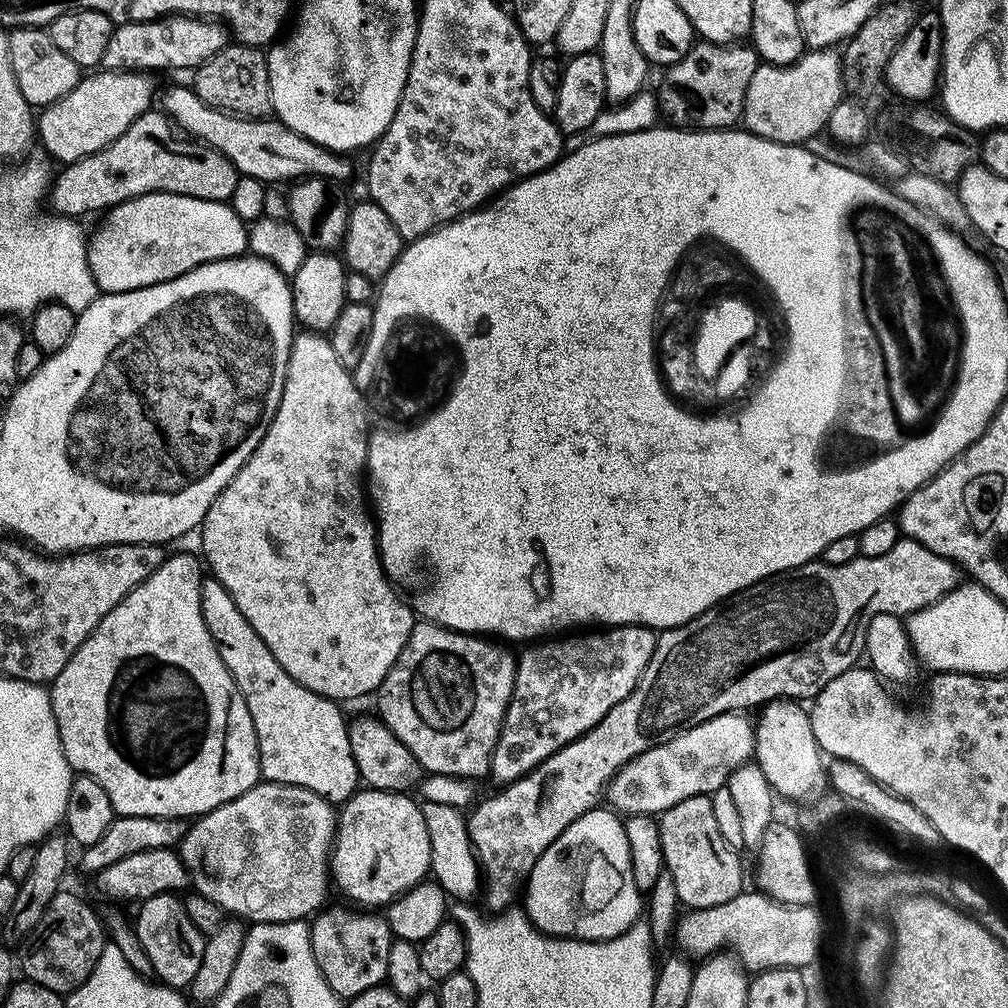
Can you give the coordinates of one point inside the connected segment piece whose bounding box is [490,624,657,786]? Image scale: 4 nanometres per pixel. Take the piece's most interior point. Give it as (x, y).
(563, 688)

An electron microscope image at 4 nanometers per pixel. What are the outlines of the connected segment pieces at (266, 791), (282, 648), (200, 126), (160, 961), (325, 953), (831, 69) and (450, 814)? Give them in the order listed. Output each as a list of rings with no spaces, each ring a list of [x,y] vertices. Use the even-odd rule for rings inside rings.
[[[261,782],[250,790],[246,790],[246,794],[242,794],[238,798],[218,806],[213,812],[207,812],[205,816],[199,817],[193,823],[196,825],[193,828],[191,825],[185,831],[184,837],[180,839],[178,845],[180,860],[184,864],[184,869],[188,872],[188,879],[195,895],[210,898],[210,902],[214,902],[226,914],[231,914],[241,921],[251,922],[252,924],[273,924],[274,922],[304,920],[311,917],[325,903],[323,900],[324,895],[328,892],[328,888],[330,892],[330,853],[332,851],[332,842],[336,838],[337,815],[337,809],[314,790],[306,790],[302,786],[294,786],[293,784]]]
[[[304,330],[304,331],[301,331],[301,332],[300,332],[300,333],[299,333],[299,335],[297,335],[297,336],[296,336],[296,337],[295,337],[295,339],[293,339],[293,341],[292,341],[292,349],[291,349],[291,350],[290,350],[290,362],[289,362],[289,363],[288,363],[288,369],[287,369],[287,370],[286,370],[286,382],[285,382],[285,383],[284,383],[284,389],[283,389],[283,390],[282,390],[282,402],[281,402],[281,403],[280,403],[280,405],[279,405],[279,406],[278,406],[278,410],[277,410],[277,411],[276,411],[276,413],[275,413],[275,414],[274,414],[274,422],[270,422],[270,426],[269,426],[269,427],[268,427],[268,429],[267,429],[267,430],[266,430],[266,434],[265,434],[265,435],[264,435],[264,437],[263,437],[263,438],[262,438],[262,442],[261,442],[261,443],[260,443],[260,444],[259,444],[259,445],[258,445],[258,446],[257,446],[257,447],[256,447],[256,449],[255,449],[255,450],[254,450],[254,454],[250,454],[250,458],[249,458],[249,459],[248,459],[248,461],[246,461],[246,462],[245,462],[245,464],[243,464],[243,466],[241,466],[241,468],[240,468],[240,469],[239,469],[239,470],[238,470],[238,474],[234,474],[234,478],[233,478],[233,479],[232,479],[232,481],[230,481],[230,483],[228,483],[228,485],[227,485],[227,486],[226,486],[226,487],[225,487],[225,488],[224,488],[224,489],[222,489],[222,491],[220,491],[220,493],[219,493],[219,494],[218,494],[218,498],[214,498],[214,502],[213,502],[213,503],[212,503],[212,505],[211,505],[211,506],[210,506],[210,510],[209,510],[209,511],[208,511],[208,513],[207,513],[207,514],[206,514],[206,518],[205,518],[205,519],[204,519],[204,523],[203,523],[203,524],[201,524],[201,525],[200,525],[200,527],[199,527],[199,529],[198,529],[198,537],[199,537],[199,536],[200,536],[200,544],[201,544],[201,546],[202,546],[202,547],[204,547],[204,556],[205,556],[205,557],[204,557],[204,556],[203,556],[203,559],[204,559],[204,560],[205,560],[205,561],[206,561],[206,564],[207,564],[207,560],[206,560],[206,559],[208,559],[208,564],[209,564],[209,566],[210,566],[210,567],[212,567],[212,572],[211,572],[211,575],[212,575],[212,576],[213,576],[213,577],[214,577],[214,578],[215,578],[215,580],[217,580],[217,581],[218,581],[218,582],[222,582],[222,586],[226,586],[226,590],[227,590],[227,591],[228,591],[228,593],[229,593],[229,594],[230,594],[230,598],[234,598],[234,602],[235,602],[235,603],[236,603],[236,605],[237,605],[237,606],[238,606],[238,610],[242,610],[242,614],[243,614],[243,615],[244,615],[244,617],[245,617],[245,618],[246,618],[246,622],[250,622],[250,626],[254,626],[254,630],[255,630],[255,631],[256,631],[256,633],[257,633],[257,634],[258,634],[258,638],[262,638],[262,642],[266,642],[266,646],[267,646],[267,647],[268,647],[268,649],[269,649],[269,650],[270,650],[270,654],[274,654],[274,658],[275,658],[275,659],[276,659],[276,660],[277,660],[277,662],[278,662],[278,663],[280,663],[280,665],[281,665],[281,666],[282,666],[282,670],[286,670],[286,674],[290,674],[290,678],[294,678],[294,679],[295,679],[295,680],[296,680],[296,681],[298,681],[298,683],[299,683],[299,684],[301,684],[301,685],[302,685],[302,686],[306,686],[306,687],[307,687],[307,688],[308,688],[308,689],[309,689],[309,690],[310,690],[310,691],[311,691],[311,692],[316,692],[316,693],[318,693],[318,695],[320,695],[320,696],[325,696],[325,697],[326,697],[326,699],[327,699],[327,700],[331,700],[331,701],[333,701],[333,702],[345,702],[345,701],[344,701],[344,700],[356,700],[356,699],[358,699],[358,698],[359,698],[359,696],[364,696],[364,695],[366,695],[366,694],[367,694],[367,692],[369,692],[369,694],[372,694],[372,693],[375,693],[375,692],[376,692],[376,691],[377,691],[377,689],[379,689],[379,687],[380,687],[380,684],[381,684],[381,682],[383,682],[383,681],[384,681],[384,679],[385,679],[385,678],[386,678],[386,674],[387,674],[387,673],[388,673],[388,672],[389,672],[389,671],[390,671],[390,670],[391,670],[391,669],[392,669],[392,667],[393,667],[393,666],[394,666],[394,662],[395,662],[395,661],[396,661],[396,659],[397,659],[397,658],[398,658],[398,654],[402,654],[402,646],[406,646],[406,642],[407,642],[407,641],[408,641],[408,639],[409,639],[409,638],[410,638],[410,634],[411,634],[411,633],[412,633],[412,628],[413,628],[413,627],[414,627],[414,625],[416,625],[416,623],[417,623],[417,622],[418,622],[418,620],[417,620],[417,617],[416,617],[416,616],[415,616],[415,615],[414,615],[414,613],[413,613],[413,611],[412,611],[412,609],[411,609],[411,607],[409,607],[409,605],[408,605],[408,604],[407,604],[407,603],[405,603],[405,601],[404,601],[404,604],[405,604],[405,605],[404,605],[404,604],[403,604],[403,602],[402,602],[402,601],[400,601],[400,600],[399,600],[399,598],[398,598],[398,597],[396,597],[396,592],[395,592],[395,590],[394,590],[394,589],[392,589],[392,588],[395,588],[395,587],[394,587],[394,584],[393,584],[393,581],[391,581],[391,580],[389,580],[389,579],[388,579],[388,575],[386,575],[386,573],[384,573],[384,565],[383,565],[383,564],[381,564],[381,563],[380,563],[380,549],[379,549],[379,547],[378,547],[378,524],[377,524],[377,521],[376,521],[376,520],[375,520],[375,519],[374,519],[374,516],[373,516],[373,513],[372,513],[372,512],[371,512],[371,511],[370,511],[370,500],[369,500],[369,497],[368,497],[368,496],[367,496],[367,495],[366,495],[366,469],[367,469],[367,466],[368,466],[368,438],[369,438],[369,435],[370,435],[370,413],[369,413],[369,411],[368,411],[368,405],[367,405],[367,403],[366,403],[366,396],[365,396],[365,393],[364,393],[364,392],[363,392],[363,391],[362,391],[362,388],[361,388],[361,392],[360,392],[360,388],[359,388],[359,386],[358,386],[358,385],[356,385],[356,384],[355,384],[355,382],[354,382],[354,381],[352,381],[352,375],[353,375],[353,373],[352,373],[352,372],[351,372],[351,371],[349,371],[349,369],[346,369],[346,368],[344,368],[344,367],[343,367],[343,366],[342,366],[342,362],[338,362],[338,354],[334,354],[334,350],[333,350],[333,349],[332,349],[332,346],[331,346],[331,343],[330,343],[330,340],[329,340],[329,337],[328,337],[328,336],[327,336],[327,335],[324,335],[324,334],[321,334],[321,333],[319,333],[319,332],[309,332],[309,331],[307,331],[307,330]]]
[[[191,87],[172,88],[164,96],[163,111],[174,121],[177,129],[183,130],[189,137],[203,142],[210,148],[217,148],[223,156],[232,163],[240,176],[258,178],[265,182],[295,182],[301,178],[309,176],[320,176],[323,180],[335,180],[344,182],[344,179],[352,172],[352,164],[347,160],[347,155],[339,151],[324,148],[316,144],[310,138],[290,130],[290,126],[283,124],[279,118],[249,118],[247,116],[237,116],[220,111],[219,108],[212,108],[206,102],[202,102],[196,97],[195,91]]]
[[[179,895],[155,896],[143,901],[139,908],[140,913],[137,914],[136,920],[134,916],[134,927],[138,934],[138,942],[142,942],[142,950],[146,950],[150,958],[153,973],[169,988],[187,989],[194,974],[198,974],[198,966],[202,966],[206,938],[198,930],[198,926],[190,922],[188,911],[184,909]]]
[[[325,907],[323,910],[315,913],[314,919],[311,921],[308,933],[310,934],[310,942],[314,950],[314,958],[318,962],[318,970],[322,974],[322,978],[326,978],[326,982],[330,986],[330,990],[334,995],[339,996],[341,1001],[347,1002],[353,1000],[358,994],[362,994],[362,990],[370,990],[371,988],[379,988],[387,981],[387,963],[389,961],[390,948],[394,941],[392,931],[388,925],[387,919],[383,915],[377,914],[372,910],[352,910],[356,912],[339,912],[336,908]]]
[[[808,50],[793,64],[777,66],[761,63],[750,78],[750,86],[744,99],[742,124],[747,131],[779,144],[803,145],[811,136],[823,133],[828,126],[830,114],[834,114],[834,106],[842,99],[845,85],[841,80],[841,53],[836,50]]]
[[[423,801],[420,804],[422,816],[426,819],[426,830],[430,835],[431,866],[429,871],[440,885],[445,895],[451,899],[466,902],[480,890],[482,869],[472,849],[463,811],[452,806],[439,805],[436,802]]]

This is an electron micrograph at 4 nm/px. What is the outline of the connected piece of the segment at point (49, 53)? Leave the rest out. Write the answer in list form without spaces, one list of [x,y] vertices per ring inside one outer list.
[[[43,27],[12,28],[8,32],[8,57],[18,90],[22,90],[22,98],[26,98],[33,109],[47,108],[80,85],[82,70],[70,62],[70,58],[66,58],[58,46],[54,46],[50,34]]]

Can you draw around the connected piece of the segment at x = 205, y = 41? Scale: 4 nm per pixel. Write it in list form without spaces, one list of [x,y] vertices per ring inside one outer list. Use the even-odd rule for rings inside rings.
[[[173,14],[167,18],[147,22],[129,22],[113,27],[110,42],[106,42],[106,54],[102,64],[110,72],[155,73],[155,68],[189,68],[195,70],[218,54],[229,43],[225,25]]]

